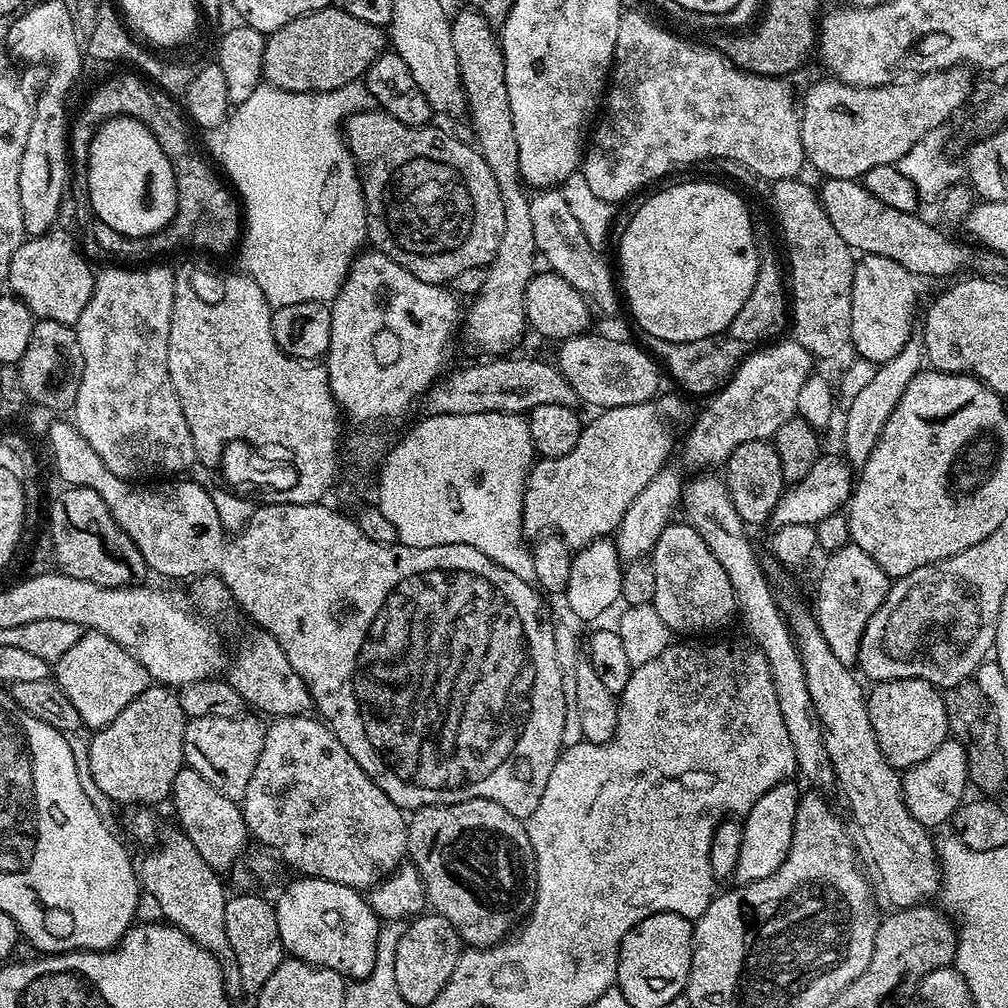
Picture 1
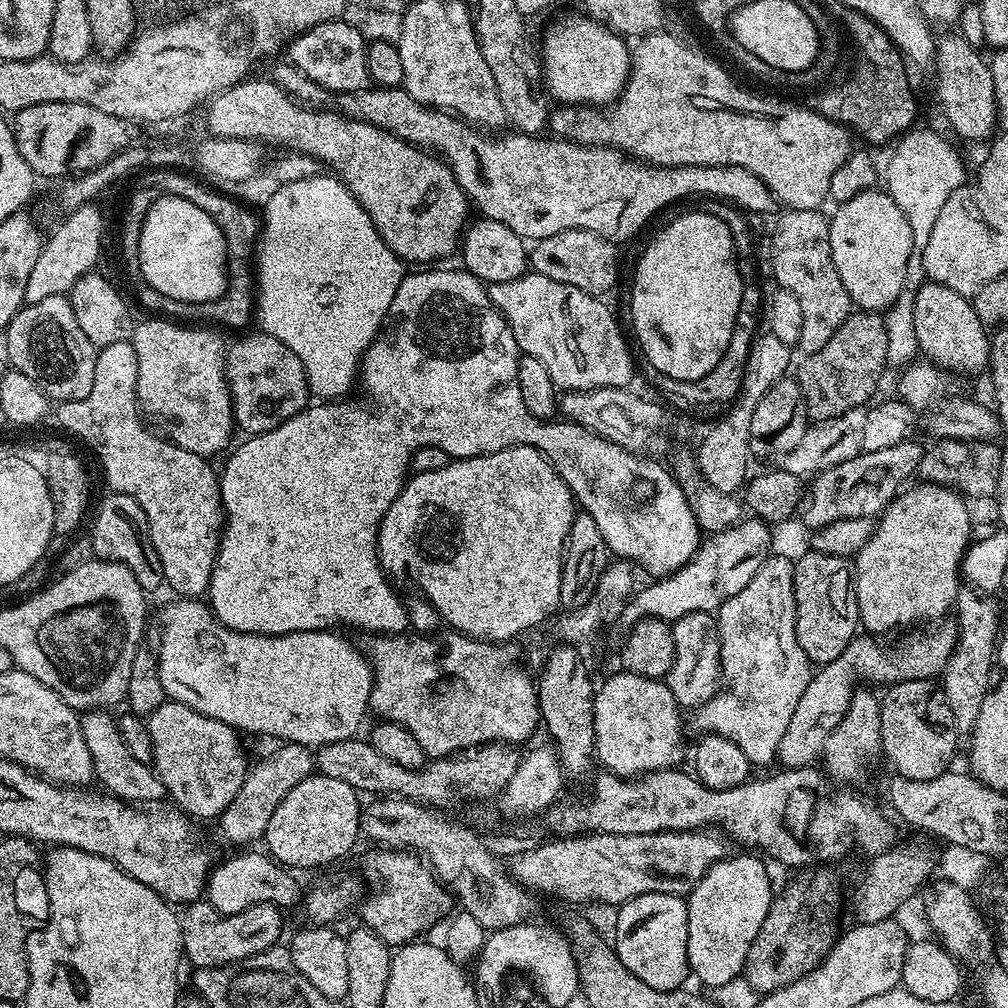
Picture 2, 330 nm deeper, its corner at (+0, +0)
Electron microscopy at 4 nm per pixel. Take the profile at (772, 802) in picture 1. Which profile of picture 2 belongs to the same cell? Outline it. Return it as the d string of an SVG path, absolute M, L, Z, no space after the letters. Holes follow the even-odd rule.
M729 854L717 864L712 864L706 870L702 879L687 893L688 906L688 967L693 977L697 976L704 984L709 984L712 990L722 987L726 982L737 979L743 973L746 954L750 942L758 934L762 922L768 913L768 907L774 899L774 888L768 881L768 872L764 869L765 861L756 854L735 856Z

